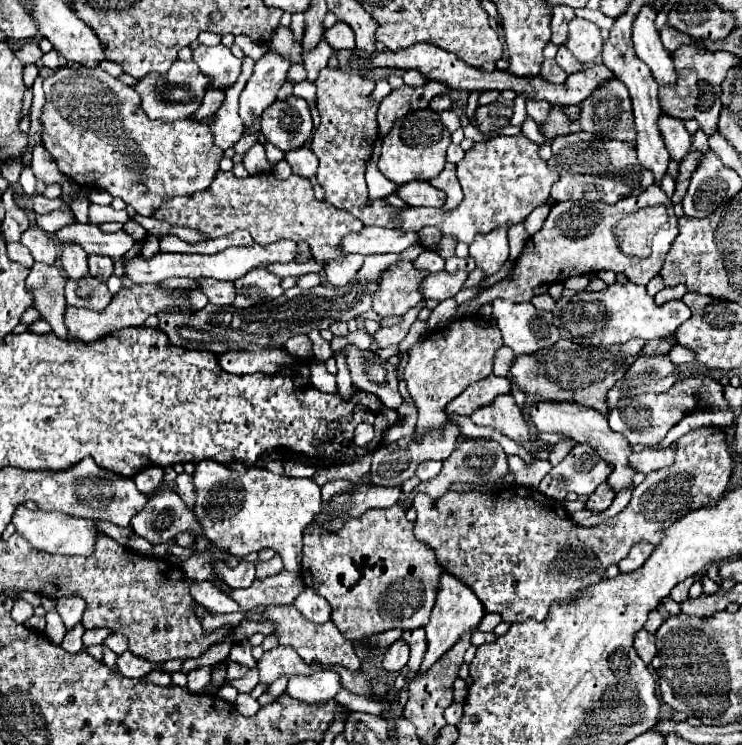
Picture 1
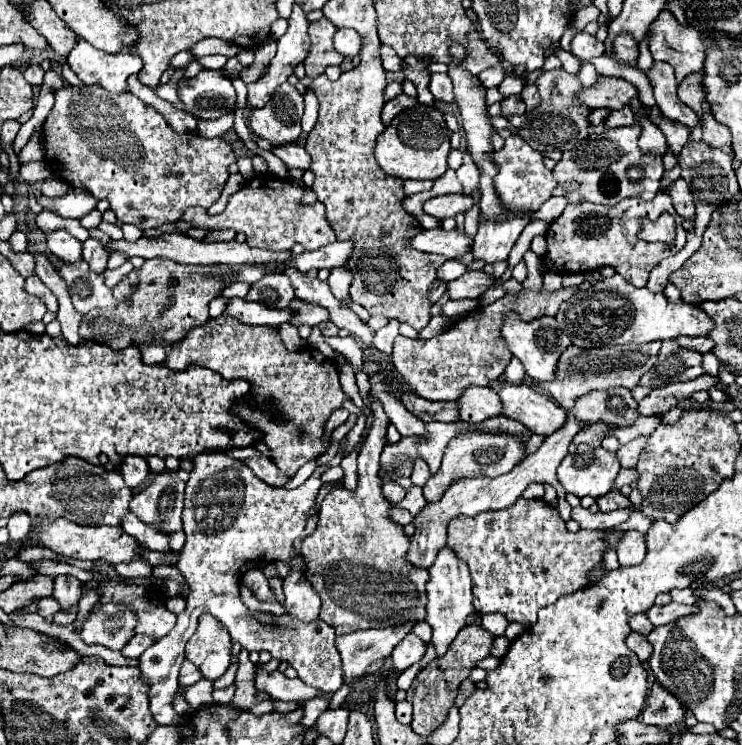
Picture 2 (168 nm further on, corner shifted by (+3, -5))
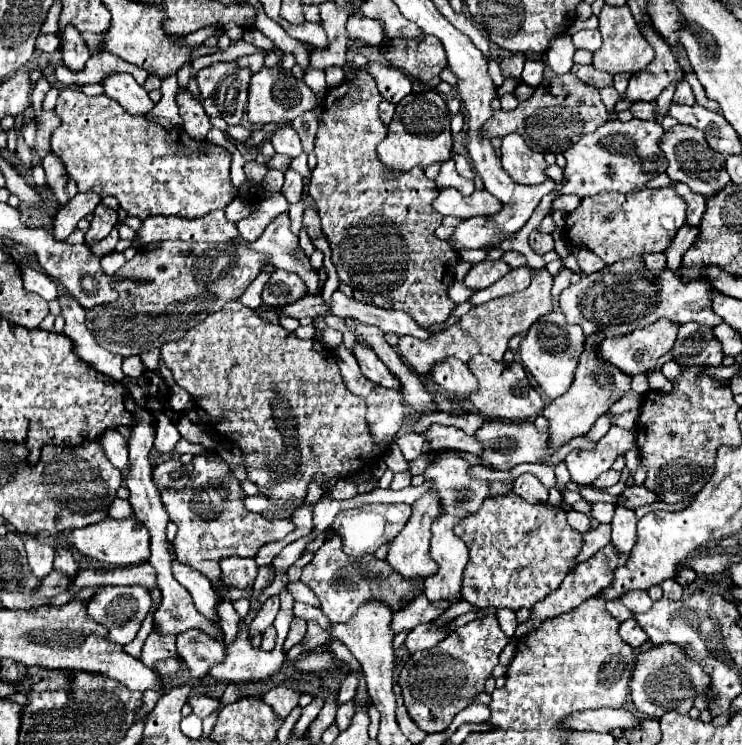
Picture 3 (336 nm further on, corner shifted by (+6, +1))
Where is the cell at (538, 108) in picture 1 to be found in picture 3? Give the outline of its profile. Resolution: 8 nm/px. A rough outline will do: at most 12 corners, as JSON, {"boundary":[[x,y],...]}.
{"boundary":[[527,60],[521,78],[535,88],[543,80],[545,62]]}

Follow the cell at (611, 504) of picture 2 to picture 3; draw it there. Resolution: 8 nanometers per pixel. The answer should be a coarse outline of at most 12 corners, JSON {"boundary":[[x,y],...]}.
{"boundary":[[631,486],[619,504],[635,510],[661,498],[645,486]]}

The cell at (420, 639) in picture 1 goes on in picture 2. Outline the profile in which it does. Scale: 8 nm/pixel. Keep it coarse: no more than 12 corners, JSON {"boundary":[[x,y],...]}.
{"boundary":[[396,702],[396,718],[402,724],[412,720],[412,704]]}

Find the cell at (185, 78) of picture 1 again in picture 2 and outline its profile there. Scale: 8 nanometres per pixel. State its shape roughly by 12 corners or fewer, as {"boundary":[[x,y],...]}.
{"boundary":[[218,70],[178,80],[188,114],[234,110],[236,90]]}

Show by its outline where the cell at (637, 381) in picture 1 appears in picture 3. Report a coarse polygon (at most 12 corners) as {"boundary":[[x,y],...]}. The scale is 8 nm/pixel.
{"boundary":[[683,324],[671,352],[677,364],[721,366],[713,328]]}

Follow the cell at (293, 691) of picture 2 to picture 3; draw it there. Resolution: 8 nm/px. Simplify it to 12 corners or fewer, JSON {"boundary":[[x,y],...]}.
{"boundary":[[247,600],[235,604],[239,634],[209,674],[223,682],[257,682],[281,668],[283,642],[253,648]]}

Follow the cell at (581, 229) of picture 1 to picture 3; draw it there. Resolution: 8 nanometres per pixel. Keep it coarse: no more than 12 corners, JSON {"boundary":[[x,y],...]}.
{"boundary":[[671,186],[581,200],[563,232],[609,266],[685,224]]}

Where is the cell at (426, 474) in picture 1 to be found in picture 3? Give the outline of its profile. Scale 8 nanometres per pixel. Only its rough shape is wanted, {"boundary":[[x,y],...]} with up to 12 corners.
{"boundary":[[415,432],[399,436],[407,462],[421,456],[423,438]]}

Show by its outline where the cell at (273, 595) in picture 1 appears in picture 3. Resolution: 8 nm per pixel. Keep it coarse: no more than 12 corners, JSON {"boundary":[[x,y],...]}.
{"boundary":[[253,558],[219,560],[221,580],[245,590],[257,578]]}

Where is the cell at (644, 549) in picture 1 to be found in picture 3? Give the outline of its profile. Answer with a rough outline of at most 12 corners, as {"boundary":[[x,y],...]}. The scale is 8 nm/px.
{"boundary":[[617,504],[611,542],[629,554],[637,540],[635,512]]}

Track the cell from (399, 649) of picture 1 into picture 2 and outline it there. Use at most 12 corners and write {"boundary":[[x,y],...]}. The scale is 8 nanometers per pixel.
{"boundary":[[408,634],[392,650],[392,666],[404,672],[426,652],[426,644]]}

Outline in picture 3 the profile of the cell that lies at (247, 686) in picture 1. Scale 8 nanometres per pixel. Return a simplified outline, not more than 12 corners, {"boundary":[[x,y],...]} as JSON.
{"boundary":[[294,617],[283,645],[287,652],[305,637],[306,621]]}

